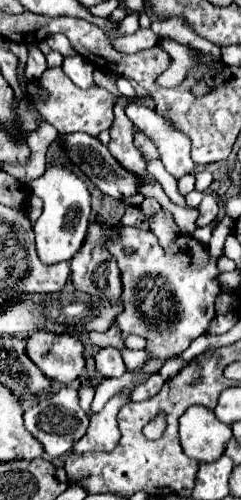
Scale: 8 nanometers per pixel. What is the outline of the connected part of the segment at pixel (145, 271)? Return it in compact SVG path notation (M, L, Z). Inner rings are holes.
M118 224L120 238L106 242L106 248L118 260L124 284L124 312L118 316L118 326L124 334L140 334L148 340L146 350L154 358L170 358L184 352L192 340L206 334L214 318L214 298L220 292L214 280L220 272L216 262L206 254L206 248L186 236L174 240L170 248L162 248L152 232L142 232ZM126 250L134 250L126 254Z

